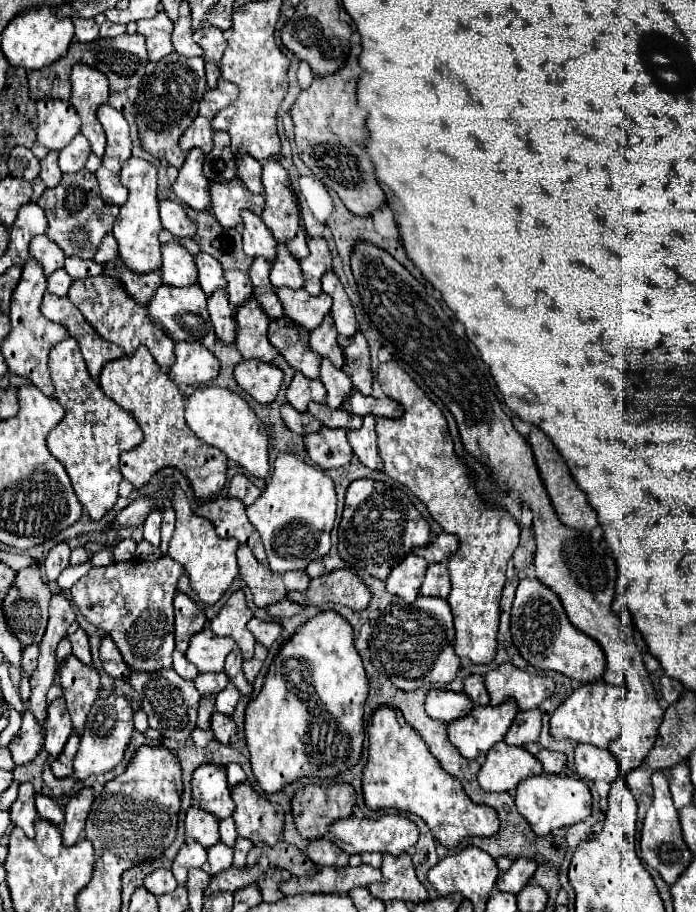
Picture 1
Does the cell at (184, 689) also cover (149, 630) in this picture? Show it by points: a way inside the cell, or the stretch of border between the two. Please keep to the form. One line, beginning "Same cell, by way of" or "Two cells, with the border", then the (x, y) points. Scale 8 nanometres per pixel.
Two cells, with the border (132, 671), (153, 672), (164, 668), (172, 668)

